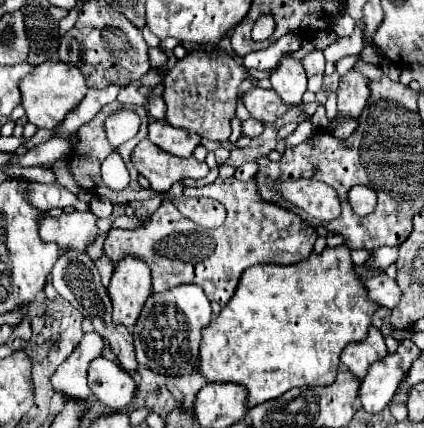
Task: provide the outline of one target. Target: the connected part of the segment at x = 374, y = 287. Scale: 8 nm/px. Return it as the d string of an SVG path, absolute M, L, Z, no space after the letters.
M384 273L372 279L364 277L362 281L364 281L364 287L368 289L368 299L372 299L374 303L394 309L396 301L400 301L400 287L396 285L394 279L386 277Z

